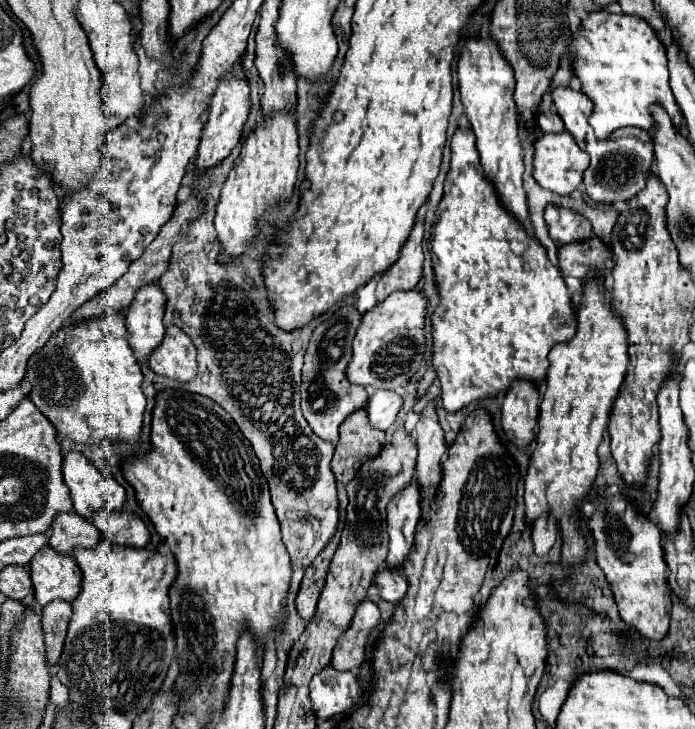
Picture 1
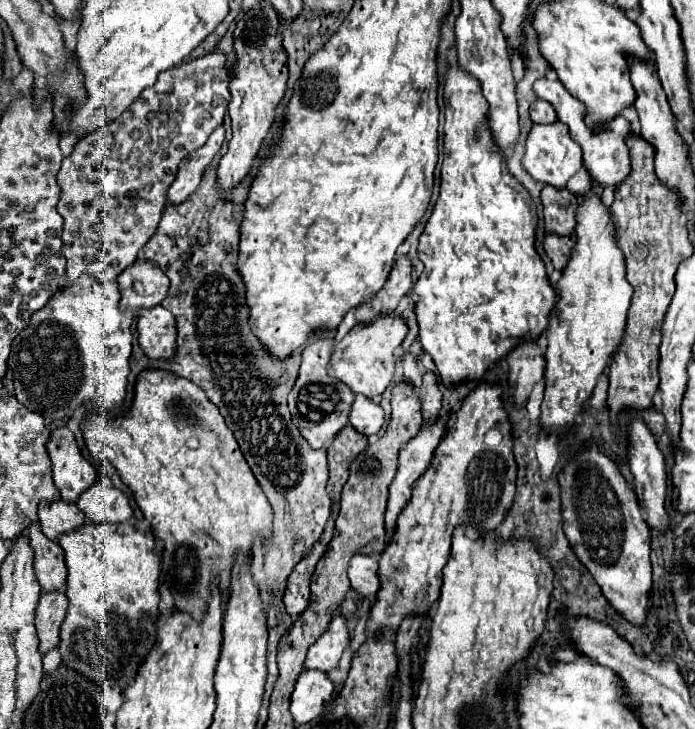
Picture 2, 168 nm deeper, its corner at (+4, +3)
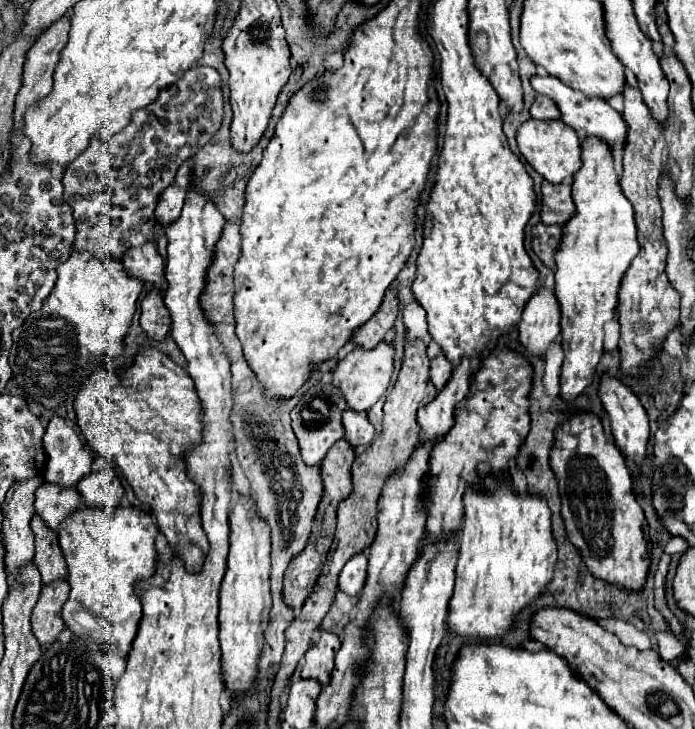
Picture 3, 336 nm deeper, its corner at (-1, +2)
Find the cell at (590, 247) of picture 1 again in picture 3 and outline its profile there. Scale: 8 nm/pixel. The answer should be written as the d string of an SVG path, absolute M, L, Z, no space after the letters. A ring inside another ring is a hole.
M539 222L539 224L533 226L531 234L533 234L533 238L531 238L531 248L533 248L533 252L541 258L541 262L543 262L545 266L549 266L551 270L555 270L553 256L555 256L555 248L559 246L563 228L561 228L559 224L547 226L547 224Z

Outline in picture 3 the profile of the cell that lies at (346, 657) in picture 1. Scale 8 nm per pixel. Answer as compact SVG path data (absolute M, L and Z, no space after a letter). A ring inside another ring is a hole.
M321 632L319 642L307 650L301 662L301 678L313 678L321 686L327 686L331 680L331 670L335 664L335 654L341 648L341 642L331 632Z

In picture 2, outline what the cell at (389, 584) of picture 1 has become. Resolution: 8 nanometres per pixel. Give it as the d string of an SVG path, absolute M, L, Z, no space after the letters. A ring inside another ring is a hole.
M356 555L348 567L348 579L352 589L356 589L364 597L374 597L380 591L378 579L378 561L368 555Z

